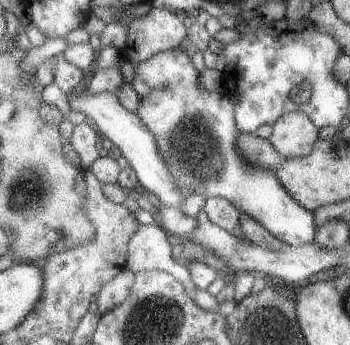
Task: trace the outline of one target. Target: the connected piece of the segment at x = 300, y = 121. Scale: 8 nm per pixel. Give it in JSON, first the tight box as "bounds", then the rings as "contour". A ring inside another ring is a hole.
{"bounds":[269,112,318,159],"contour":[[[301,112],[285,114],[273,125],[269,139],[280,156],[285,159],[305,157],[312,154],[318,139],[318,127],[315,122]]]}

